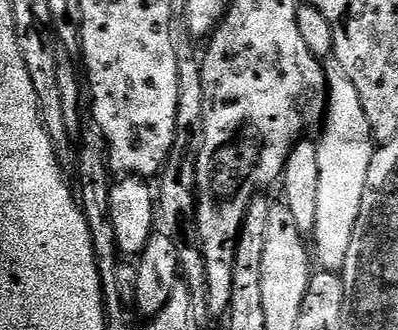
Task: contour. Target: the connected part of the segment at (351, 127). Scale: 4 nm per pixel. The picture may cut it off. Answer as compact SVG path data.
M334 60L328 61L325 71L326 98L328 97L327 123L323 126L319 147L314 151L317 156L317 218L313 231L315 237L313 254L314 257L315 254L319 257L320 267L339 268L343 264L351 221L363 191L367 165L373 153L373 145L371 146L373 127L361 108L361 100L357 96L357 88L353 88L353 80L345 76L341 64L337 64Z

